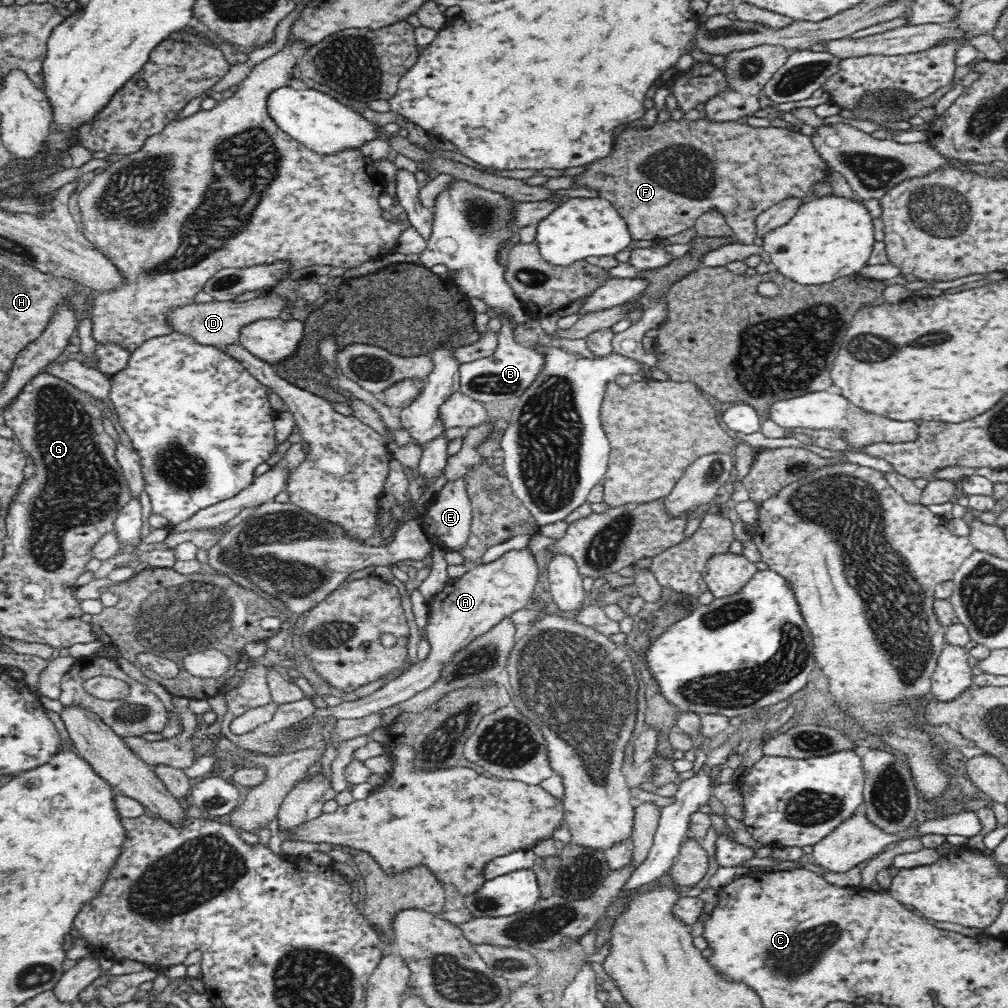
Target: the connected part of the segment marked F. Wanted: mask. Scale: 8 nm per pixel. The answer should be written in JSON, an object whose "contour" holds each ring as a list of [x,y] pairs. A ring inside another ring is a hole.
{"contour":[[[672,119],[663,123],[655,122],[653,127],[648,130],[636,130],[634,128],[626,129],[625,132],[615,140],[610,157],[599,159],[588,165],[588,169],[583,174],[574,176],[575,183],[572,188],[590,187],[599,191],[599,196],[608,200],[617,211],[623,216],[623,219],[628,225],[628,230],[631,232],[633,240],[652,240],[654,242],[670,238],[680,234],[680,231],[688,230],[695,226],[695,222],[704,212],[716,209],[725,216],[725,221],[733,230],[735,240],[742,244],[754,244],[754,238],[757,236],[763,238],[770,230],[786,224],[800,208],[803,198],[814,194],[815,196],[826,197],[833,190],[829,182],[825,181],[830,172],[827,169],[826,162],[820,157],[818,151],[813,146],[812,140],[808,136],[800,132],[794,132],[787,128],[753,128],[746,123],[738,123],[738,121],[710,121],[706,119],[698,119],[690,121],[681,119],[674,121]]]}

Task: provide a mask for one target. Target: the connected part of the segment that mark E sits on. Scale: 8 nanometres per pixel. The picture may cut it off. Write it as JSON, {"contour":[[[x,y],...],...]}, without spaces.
{"contour":[[[465,476],[447,482],[442,486],[428,510],[424,514],[419,514],[418,518],[422,523],[422,528],[428,535],[428,539],[432,541],[432,546],[442,545],[447,550],[459,551],[468,542],[474,508],[471,506],[466,487]]]}

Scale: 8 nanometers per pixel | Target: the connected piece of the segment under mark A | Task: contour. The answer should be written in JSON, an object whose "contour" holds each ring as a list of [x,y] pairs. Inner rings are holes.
{"contour":[[[527,547],[524,550],[510,550],[487,564],[469,566],[469,571],[460,578],[448,582],[442,592],[435,594],[427,601],[429,616],[426,635],[431,647],[427,658],[413,664],[407,672],[386,683],[368,697],[344,701],[337,706],[328,706],[328,708],[316,708],[316,714],[312,718],[302,720],[288,733],[303,730],[306,726],[320,722],[330,715],[336,719],[362,718],[362,716],[400,704],[428,689],[440,678],[442,666],[450,663],[456,652],[469,646],[473,639],[483,636],[486,631],[490,631],[494,626],[509,618],[511,614],[525,608],[534,594],[536,582],[538,582],[538,566]]]}

